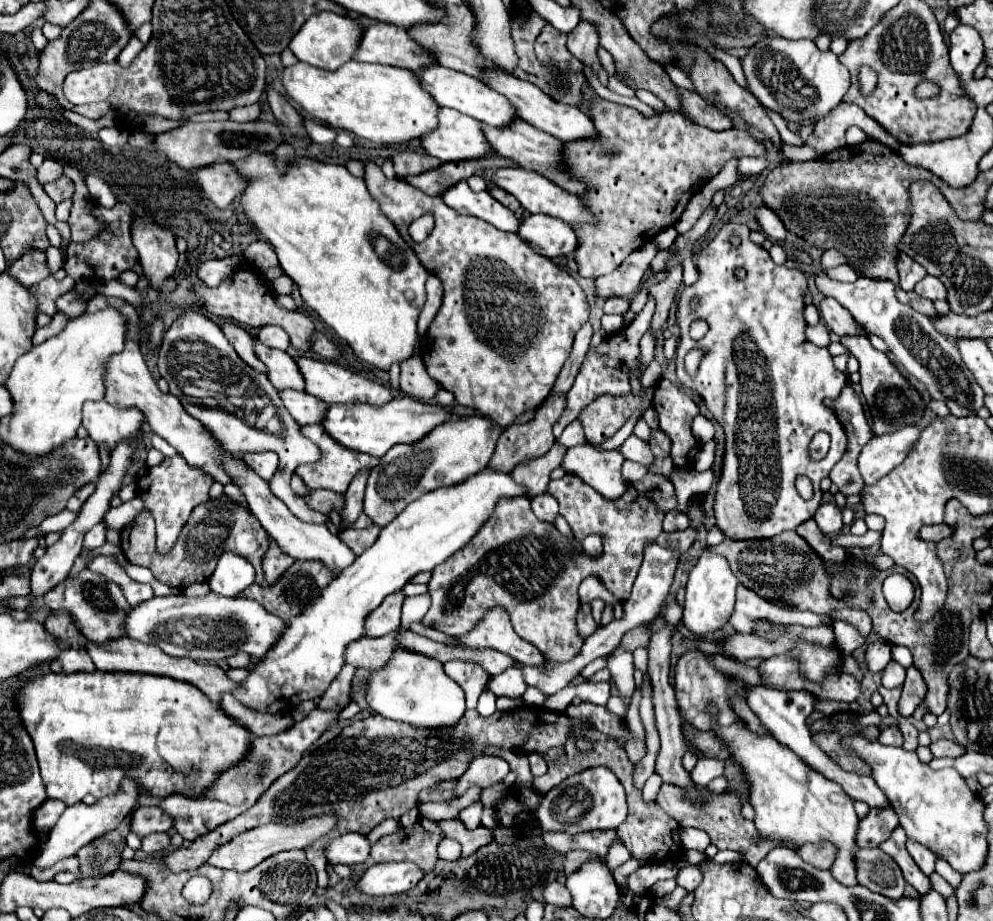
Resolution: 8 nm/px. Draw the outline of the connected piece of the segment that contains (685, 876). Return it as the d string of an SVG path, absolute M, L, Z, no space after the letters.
M697 865L681 867L677 873L677 885L685 887L687 891L693 891L701 883L701 869Z

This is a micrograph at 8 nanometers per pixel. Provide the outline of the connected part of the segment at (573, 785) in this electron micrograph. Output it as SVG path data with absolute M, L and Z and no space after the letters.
M607 767L585 769L583 773L571 775L551 791L543 793L541 803L535 809L535 817L539 819L543 831L579 833L589 829L617 829L627 817L625 791Z

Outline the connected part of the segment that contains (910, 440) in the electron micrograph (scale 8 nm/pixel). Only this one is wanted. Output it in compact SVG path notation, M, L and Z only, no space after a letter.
M927 405L917 425L905 425L905 429L899 429L897 433L873 437L859 455L859 471L865 485L875 485L891 469L903 463L913 445L919 441L921 431L927 429L933 419L937 419L937 413L931 411L931 407Z

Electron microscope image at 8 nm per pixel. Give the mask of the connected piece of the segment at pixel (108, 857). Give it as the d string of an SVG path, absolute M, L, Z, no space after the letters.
M109 831L103 837L79 849L77 857L81 861L81 871L87 877L97 877L103 873L113 873L121 861L121 851L125 847L125 839L119 831Z

